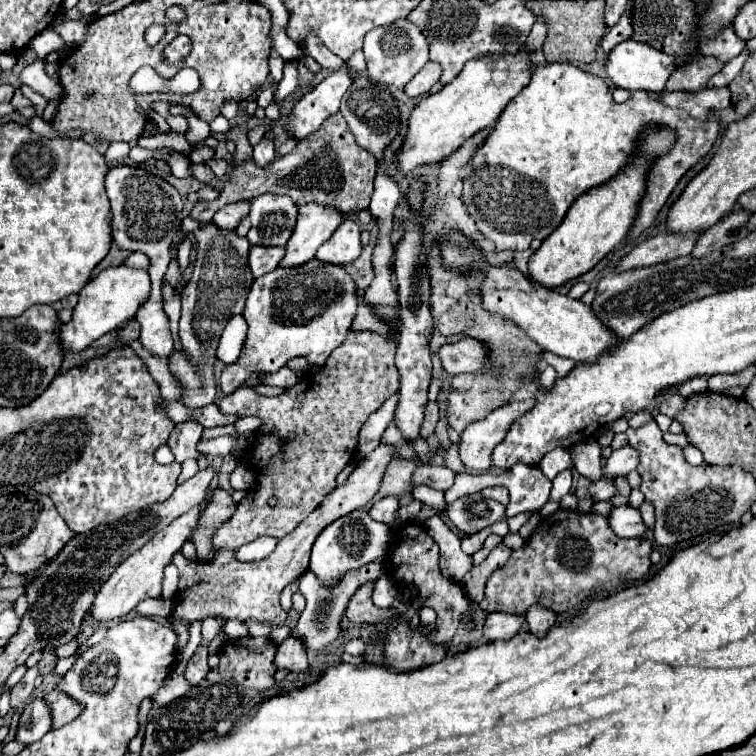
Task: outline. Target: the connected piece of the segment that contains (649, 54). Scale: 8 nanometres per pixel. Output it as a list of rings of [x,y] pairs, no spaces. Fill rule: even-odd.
[[[626,40],[618,44],[606,58],[606,74],[608,78],[618,86],[626,88],[630,92],[634,90],[650,90],[650,92],[662,92],[666,86],[666,80],[676,70],[676,58],[670,54],[662,54],[662,50],[654,50],[652,46],[646,46],[636,40]]]

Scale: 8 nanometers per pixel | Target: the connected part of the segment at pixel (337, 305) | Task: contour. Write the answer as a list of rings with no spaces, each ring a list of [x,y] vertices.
[[[316,258],[302,266],[278,268],[256,278],[244,304],[248,338],[240,358],[224,368],[220,376],[220,390],[224,394],[232,394],[250,378],[250,374],[274,374],[296,356],[304,356],[308,360],[310,372],[326,364],[332,350],[344,342],[356,316],[356,288],[356,282],[342,266],[318,262]]]

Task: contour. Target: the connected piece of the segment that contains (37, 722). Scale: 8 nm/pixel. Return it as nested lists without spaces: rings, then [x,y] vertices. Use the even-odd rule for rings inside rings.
[[[34,698],[26,704],[22,716],[20,716],[20,726],[16,738],[20,742],[32,744],[38,738],[42,738],[46,732],[52,730],[52,720],[50,720],[50,706],[46,706],[44,698]]]

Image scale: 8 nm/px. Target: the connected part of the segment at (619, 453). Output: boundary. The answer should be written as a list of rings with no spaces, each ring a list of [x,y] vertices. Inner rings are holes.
[[[622,446],[614,450],[612,456],[606,460],[606,472],[614,478],[636,470],[636,466],[638,466],[638,450],[634,450],[632,446]]]

